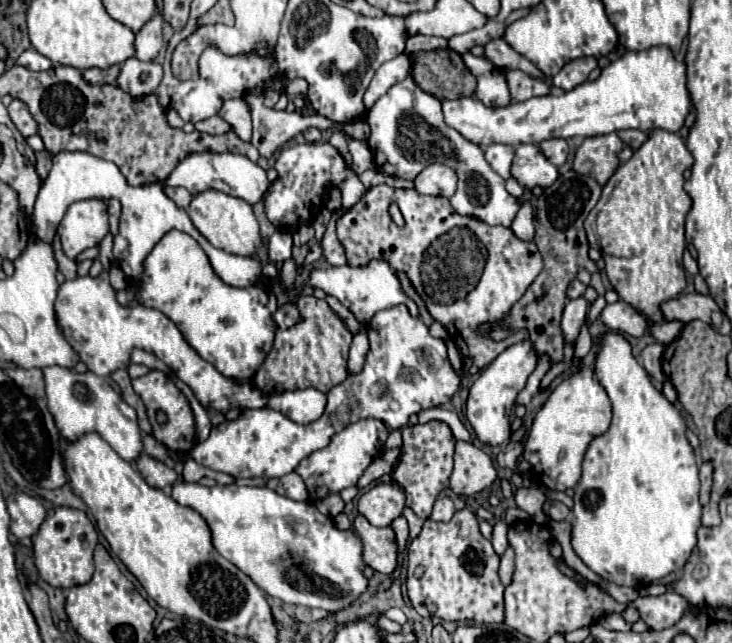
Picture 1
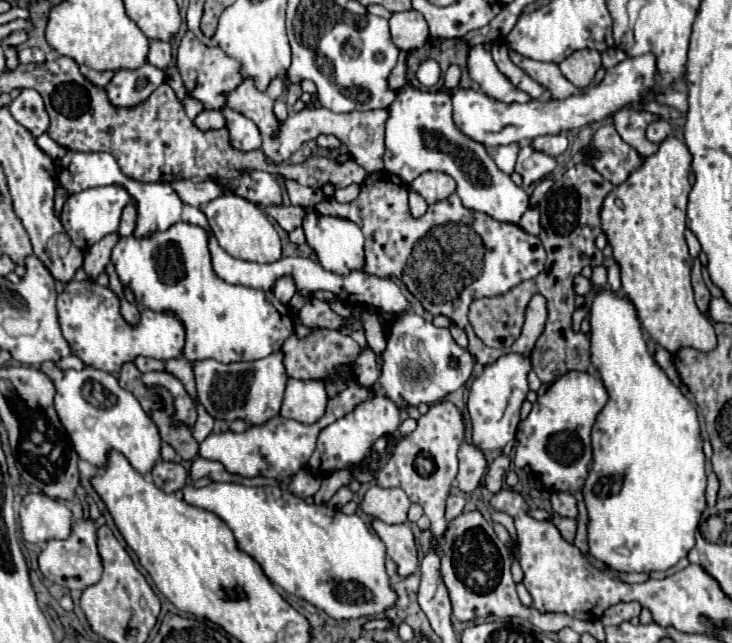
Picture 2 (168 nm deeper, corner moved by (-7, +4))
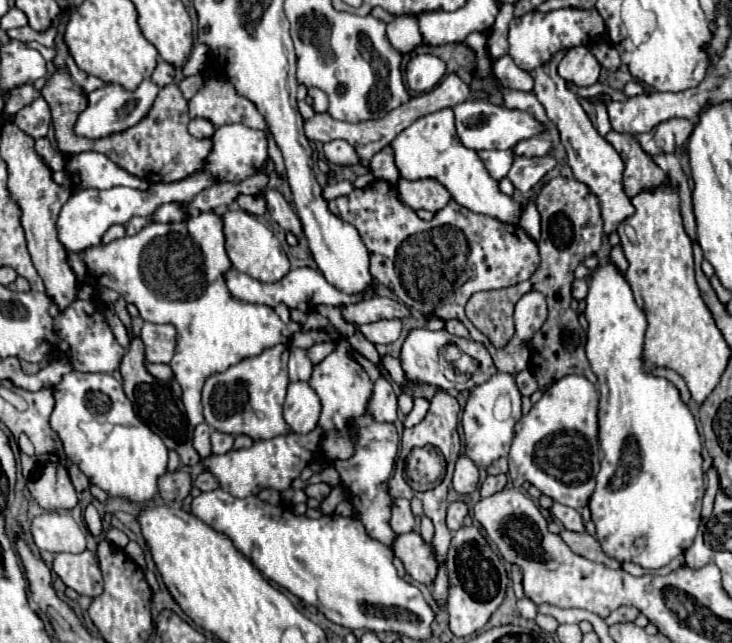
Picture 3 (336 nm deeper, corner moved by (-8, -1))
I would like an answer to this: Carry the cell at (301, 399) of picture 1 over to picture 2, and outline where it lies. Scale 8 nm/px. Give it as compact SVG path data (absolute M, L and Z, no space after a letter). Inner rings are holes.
M288 380L280 414L302 424L314 424L326 412L328 392L320 380Z

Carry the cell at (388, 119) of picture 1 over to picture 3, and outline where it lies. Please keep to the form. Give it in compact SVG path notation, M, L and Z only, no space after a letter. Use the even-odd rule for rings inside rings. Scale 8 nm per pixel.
M441 109L437 113L425 115L417 119L413 125L409 125L405 131L401 131L393 143L395 151L395 163L403 179L415 181L415 179L437 179L451 197L475 211L489 217L495 217L503 223L517 223L521 215L521 205L513 201L513 197L503 195L497 187L497 181L489 177L485 165L481 165L481 159L473 149L467 149L461 145L457 133L455 133L455 121L453 121L453 109Z

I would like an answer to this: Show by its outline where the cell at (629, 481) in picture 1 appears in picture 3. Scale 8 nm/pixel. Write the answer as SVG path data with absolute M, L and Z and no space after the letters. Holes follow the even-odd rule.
M601 263L589 277L589 293L585 297L587 307L585 307L585 317L589 323L589 331L587 331L587 359L591 363L593 373L599 379L599 391L601 391L601 403L599 403L599 443L601 443L601 451L603 451L603 459L601 459L601 471L597 475L597 487L595 493L589 501L589 509L591 509L591 519L597 525L597 539L603 545L603 551L609 553L611 557L617 557L619 561L635 561L647 569L657 569L667 565L673 557L681 555L691 543L693 537L697 535L699 525L701 523L701 509L703 493L705 493L705 485L703 485L703 457L701 457L701 439L697 433L697 425L695 419L691 415L691 411L687 409L687 405L681 401L679 391L673 383L669 383L667 379L661 377L653 377L647 375L643 371L643 337L645 337L645 329L647 329L647 321L645 321L645 313L637 307L631 287L625 279L625 275L611 263Z

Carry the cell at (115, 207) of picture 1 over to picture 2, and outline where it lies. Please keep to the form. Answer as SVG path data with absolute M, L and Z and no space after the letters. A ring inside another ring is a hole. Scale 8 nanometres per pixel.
M128 204L122 212L122 220L120 220L120 228L118 234L120 236L130 236L134 232L134 222L136 222L136 206Z

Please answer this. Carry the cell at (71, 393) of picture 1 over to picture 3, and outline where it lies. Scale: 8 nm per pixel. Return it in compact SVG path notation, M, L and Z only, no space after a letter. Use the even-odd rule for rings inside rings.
M71 371L63 381L53 387L55 411L51 415L51 427L57 431L67 461L75 463L81 473L107 491L111 497L125 497L131 503L149 503L157 493L157 479L167 471L167 449L161 437L157 437L133 411L131 401L123 393L123 383L109 373L79 373Z

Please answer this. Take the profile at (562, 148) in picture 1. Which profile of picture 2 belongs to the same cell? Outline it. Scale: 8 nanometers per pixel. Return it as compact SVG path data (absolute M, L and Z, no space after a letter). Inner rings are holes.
M556 134L556 136L538 136L534 138L532 146L538 150L538 152L544 152L548 156L560 156L566 152L568 148L568 140L564 134Z

